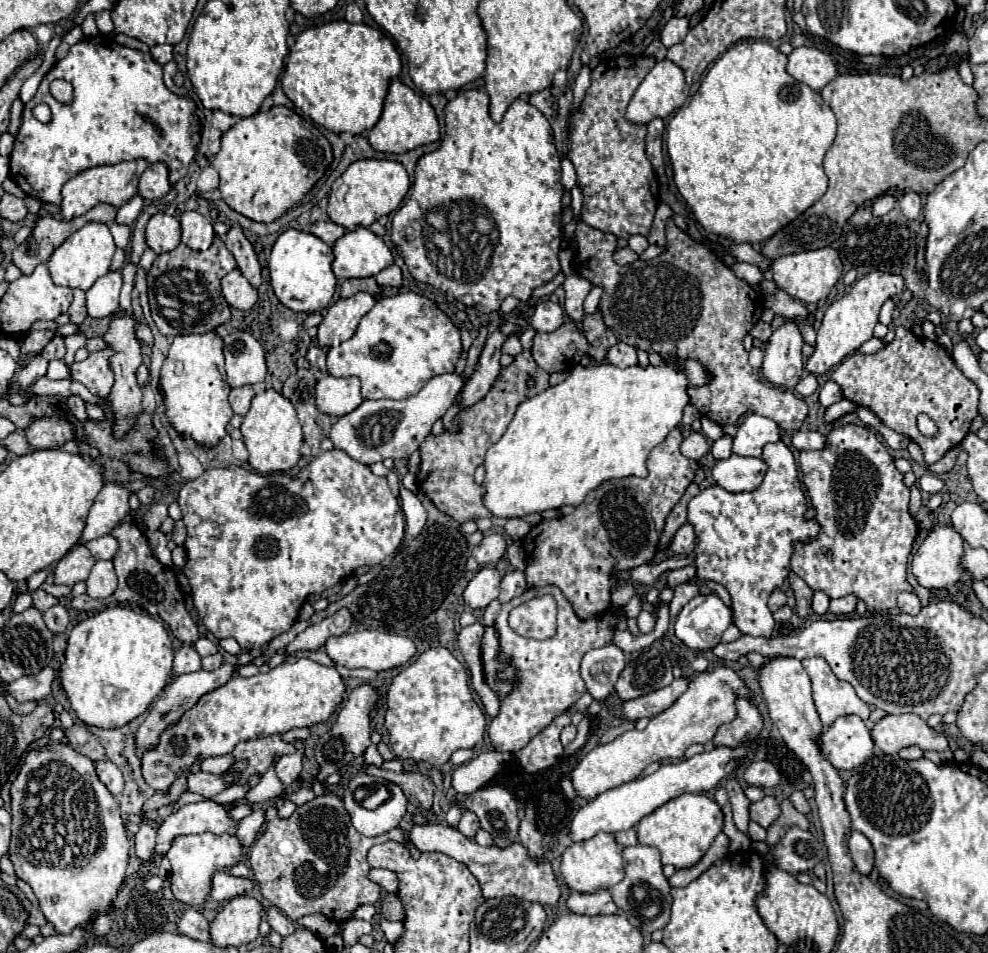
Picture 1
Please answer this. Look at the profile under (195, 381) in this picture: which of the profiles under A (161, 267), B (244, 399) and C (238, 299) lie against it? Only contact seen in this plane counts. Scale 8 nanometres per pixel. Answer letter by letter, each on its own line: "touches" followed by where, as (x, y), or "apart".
A: touches (193, 333)
B: touches (229, 402)
C: apart

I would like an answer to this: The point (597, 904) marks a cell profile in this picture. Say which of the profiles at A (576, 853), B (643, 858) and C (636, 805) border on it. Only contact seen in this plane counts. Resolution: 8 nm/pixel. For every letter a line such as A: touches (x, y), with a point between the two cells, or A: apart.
A: touches (591, 892)
B: touches (613, 901)
C: apart

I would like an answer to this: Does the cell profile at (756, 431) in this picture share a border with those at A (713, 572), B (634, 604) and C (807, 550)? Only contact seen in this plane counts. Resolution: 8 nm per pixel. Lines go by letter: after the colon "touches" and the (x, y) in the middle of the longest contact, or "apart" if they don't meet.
A: touches (767, 444)
B: apart
C: apart

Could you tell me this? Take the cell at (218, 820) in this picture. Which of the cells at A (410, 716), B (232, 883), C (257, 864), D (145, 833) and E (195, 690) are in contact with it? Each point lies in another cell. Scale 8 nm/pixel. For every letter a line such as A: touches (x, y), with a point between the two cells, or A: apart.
A: apart
B: apart
C: apart
D: touches (153, 848)
E: apart

